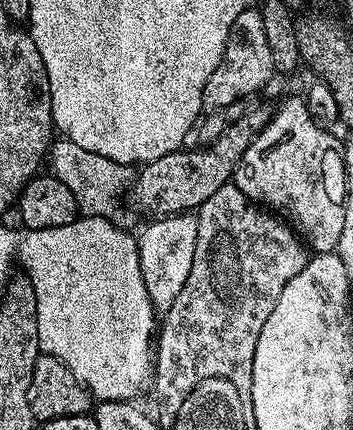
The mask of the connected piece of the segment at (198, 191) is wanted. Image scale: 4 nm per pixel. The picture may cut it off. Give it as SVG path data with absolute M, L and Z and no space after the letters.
M250 106L249 110L243 113L243 117L239 117L239 121L223 129L223 133L215 137L215 141L197 149L201 151L188 151L188 149L173 151L169 155L144 164L140 168L141 176L138 177L137 184L134 187L132 184L131 187L131 191L141 198L142 209L154 211L152 214L157 217L179 215L199 209L203 201L207 201L207 197L213 196L217 190L223 189L225 183L232 180L233 170L247 153L251 141L255 141L257 134L269 124L273 113L272 106Z

